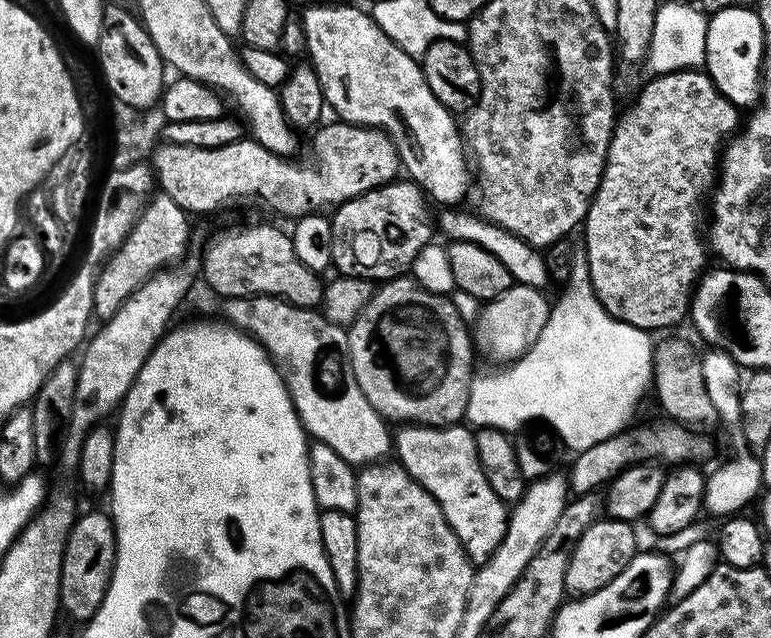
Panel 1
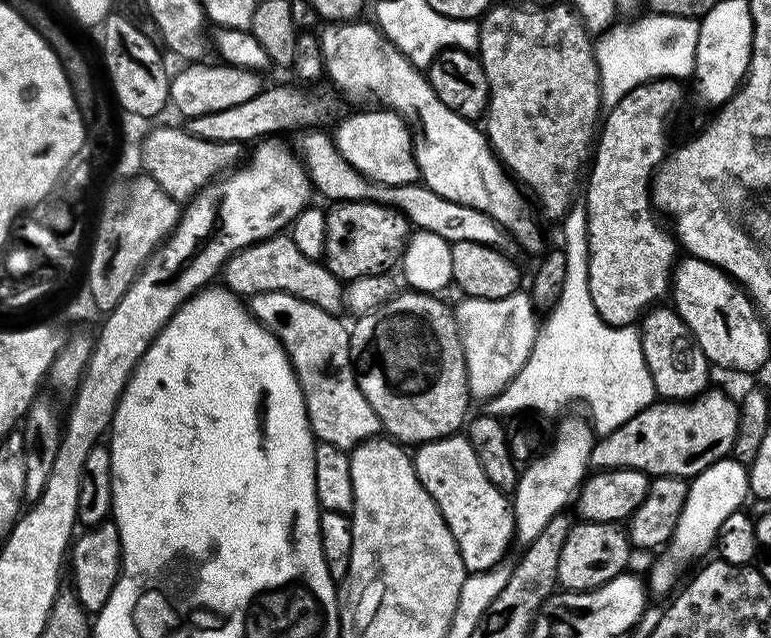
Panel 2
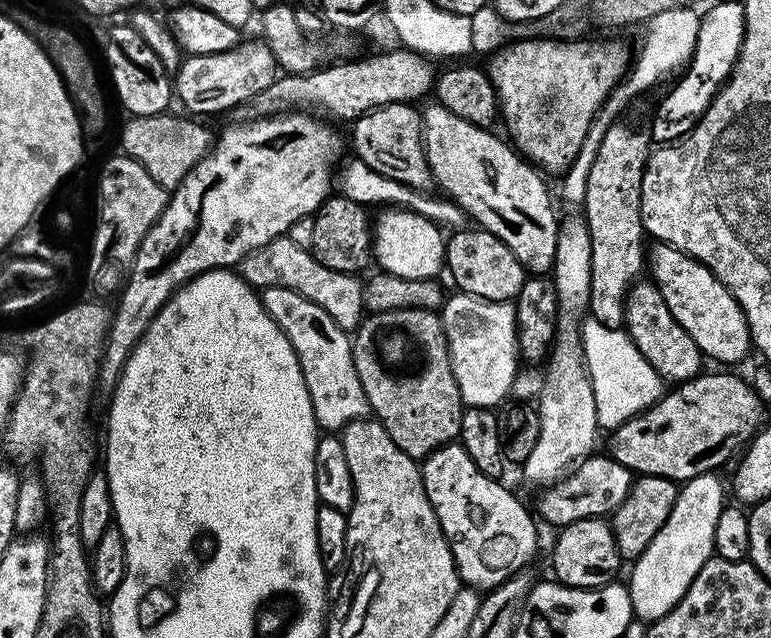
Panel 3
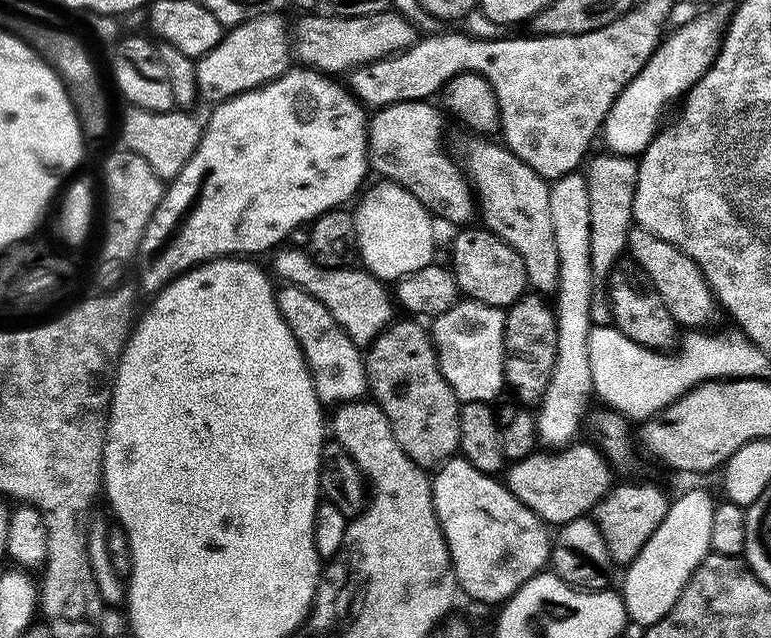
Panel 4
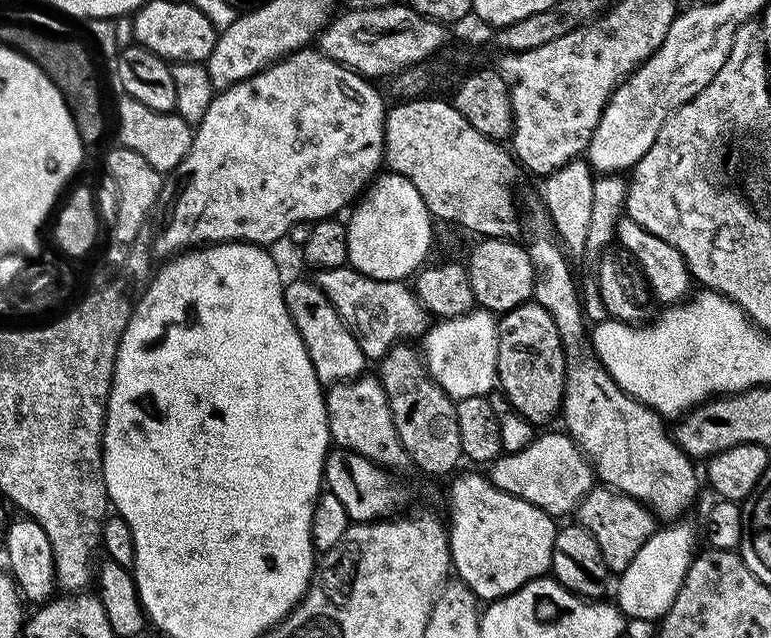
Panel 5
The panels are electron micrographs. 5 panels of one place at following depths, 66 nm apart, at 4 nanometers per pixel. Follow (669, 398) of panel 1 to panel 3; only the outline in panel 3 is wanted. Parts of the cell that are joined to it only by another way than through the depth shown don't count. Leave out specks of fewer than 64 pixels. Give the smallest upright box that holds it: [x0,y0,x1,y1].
[624,281,704,384]

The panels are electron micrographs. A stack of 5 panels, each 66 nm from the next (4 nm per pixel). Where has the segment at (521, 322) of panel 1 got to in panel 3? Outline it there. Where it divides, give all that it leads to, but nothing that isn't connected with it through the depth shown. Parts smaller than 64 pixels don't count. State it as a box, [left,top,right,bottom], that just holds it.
[440,292,520,407]

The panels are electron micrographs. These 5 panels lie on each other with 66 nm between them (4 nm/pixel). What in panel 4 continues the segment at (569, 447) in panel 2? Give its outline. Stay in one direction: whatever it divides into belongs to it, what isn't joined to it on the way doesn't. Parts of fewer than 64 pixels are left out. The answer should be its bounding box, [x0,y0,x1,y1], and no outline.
[535,171,594,450]

